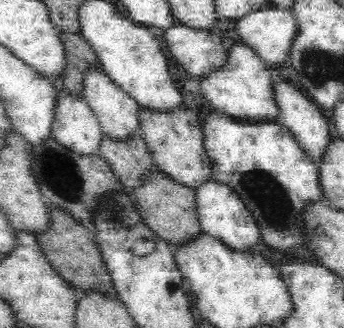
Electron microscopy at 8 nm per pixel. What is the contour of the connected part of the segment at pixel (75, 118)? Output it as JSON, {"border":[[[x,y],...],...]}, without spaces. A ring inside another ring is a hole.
{"border":[[[68,89],[56,93],[50,134],[64,147],[80,153],[96,153],[101,128],[96,115],[82,96]]]}

